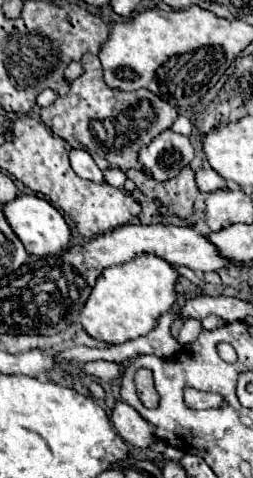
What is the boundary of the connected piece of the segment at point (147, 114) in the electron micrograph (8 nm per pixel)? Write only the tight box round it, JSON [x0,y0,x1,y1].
[40,53,178,171]

